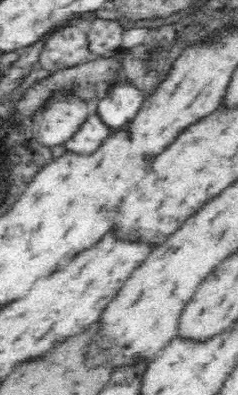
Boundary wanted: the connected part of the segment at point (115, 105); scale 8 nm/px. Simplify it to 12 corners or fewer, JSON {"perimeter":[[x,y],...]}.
{"perimeter":[[127,81],[92,106],[108,129],[131,123],[143,95]]}

